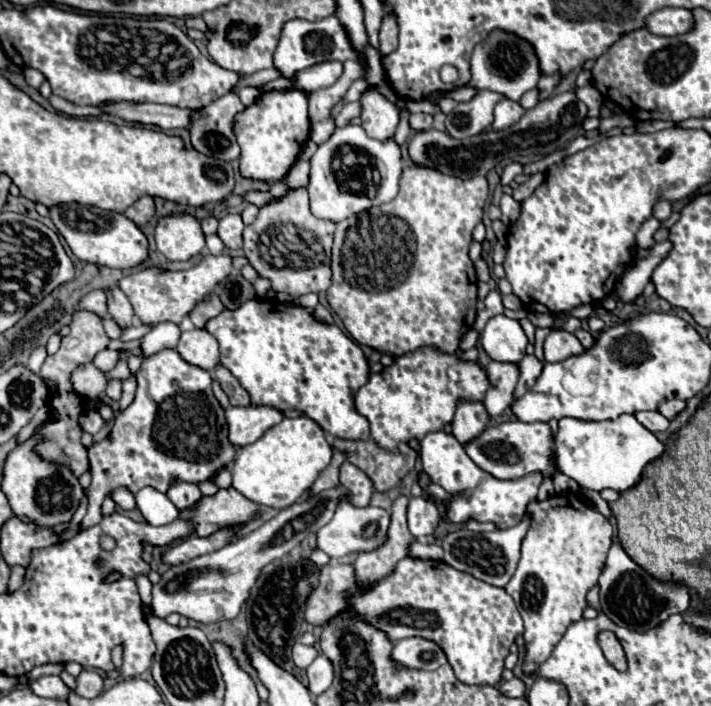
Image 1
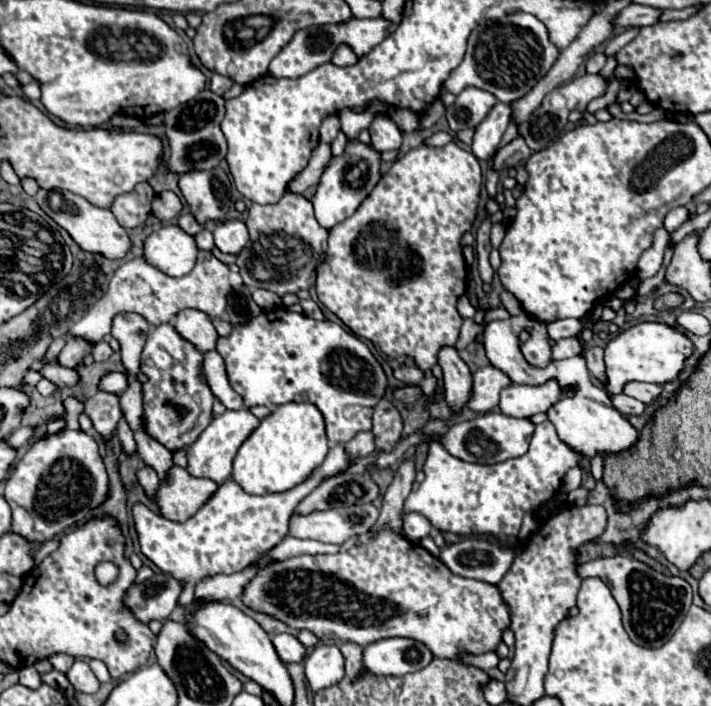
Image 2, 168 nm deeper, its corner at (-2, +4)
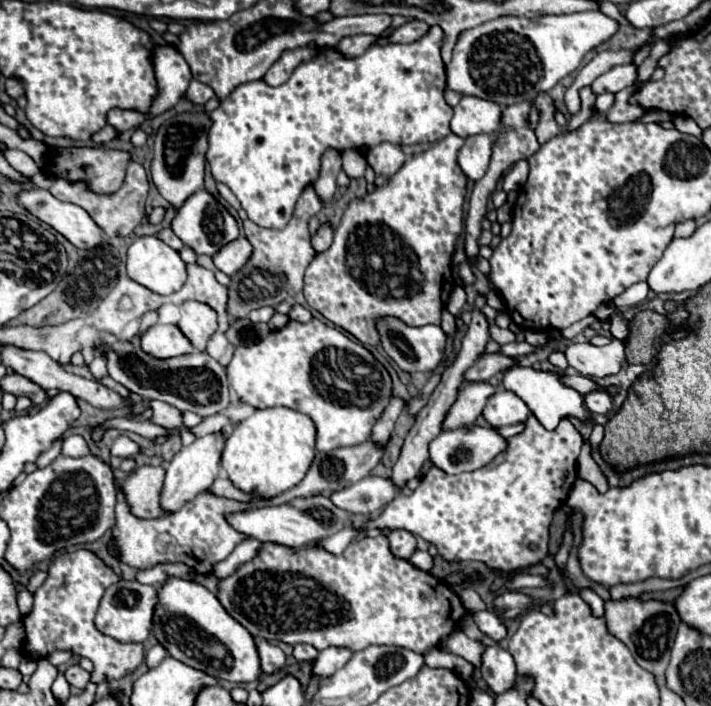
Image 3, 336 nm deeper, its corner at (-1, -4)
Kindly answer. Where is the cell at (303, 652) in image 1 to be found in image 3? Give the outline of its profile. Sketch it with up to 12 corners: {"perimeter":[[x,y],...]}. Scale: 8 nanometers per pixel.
{"perimeter":[[257,638],[261,668],[279,672],[287,660],[277,644]]}

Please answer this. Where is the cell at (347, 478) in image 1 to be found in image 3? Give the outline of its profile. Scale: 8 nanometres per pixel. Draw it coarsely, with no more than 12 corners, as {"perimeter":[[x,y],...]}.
{"perimeter":[[493,426],[443,430],[429,458],[447,474],[487,466],[507,450]]}

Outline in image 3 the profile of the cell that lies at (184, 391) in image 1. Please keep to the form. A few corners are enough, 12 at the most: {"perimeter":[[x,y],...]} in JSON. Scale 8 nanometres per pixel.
{"perimeter":[[155,324],[141,348],[159,360],[191,354],[173,324]]}

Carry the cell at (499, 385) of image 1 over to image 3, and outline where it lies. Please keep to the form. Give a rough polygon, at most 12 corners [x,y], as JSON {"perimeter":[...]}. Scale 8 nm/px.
{"perimeter":[[467,382],[449,408],[445,430],[471,426],[497,392]]}

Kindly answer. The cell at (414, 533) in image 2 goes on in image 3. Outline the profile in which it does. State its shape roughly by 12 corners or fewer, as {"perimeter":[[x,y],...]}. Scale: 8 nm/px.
{"perimeter":[[393,530],[387,538],[395,556],[409,560],[417,540],[407,530]]}

